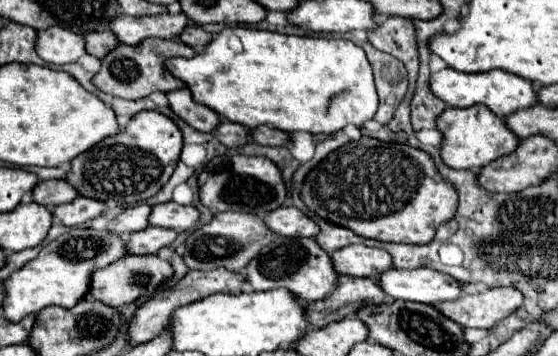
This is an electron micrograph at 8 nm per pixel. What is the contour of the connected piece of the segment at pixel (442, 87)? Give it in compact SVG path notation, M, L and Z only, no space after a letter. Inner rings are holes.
M449 68L431 74L429 88L433 96L443 100L447 106L453 108L469 108L473 104L485 104L495 116L503 118L519 108L529 108L531 104L537 104L537 92L533 84L527 84L525 80L519 80L519 76L511 76L507 72L479 72L479 74L463 74L463 72L451 72Z

